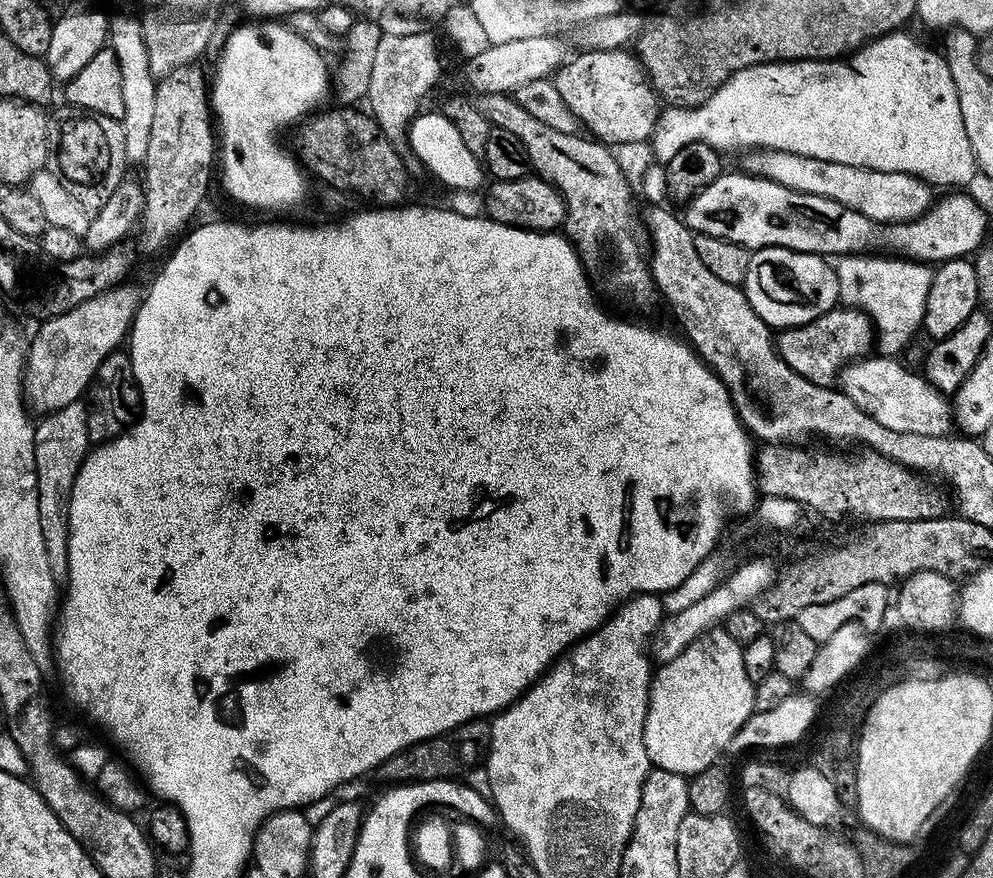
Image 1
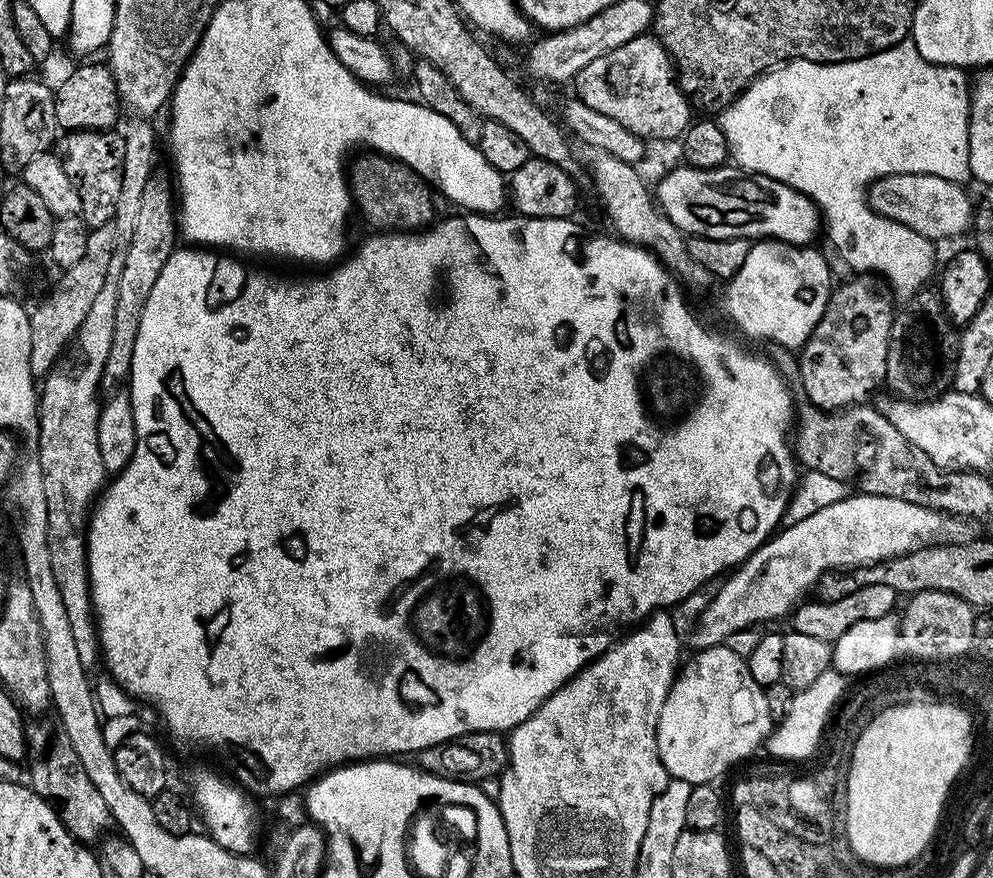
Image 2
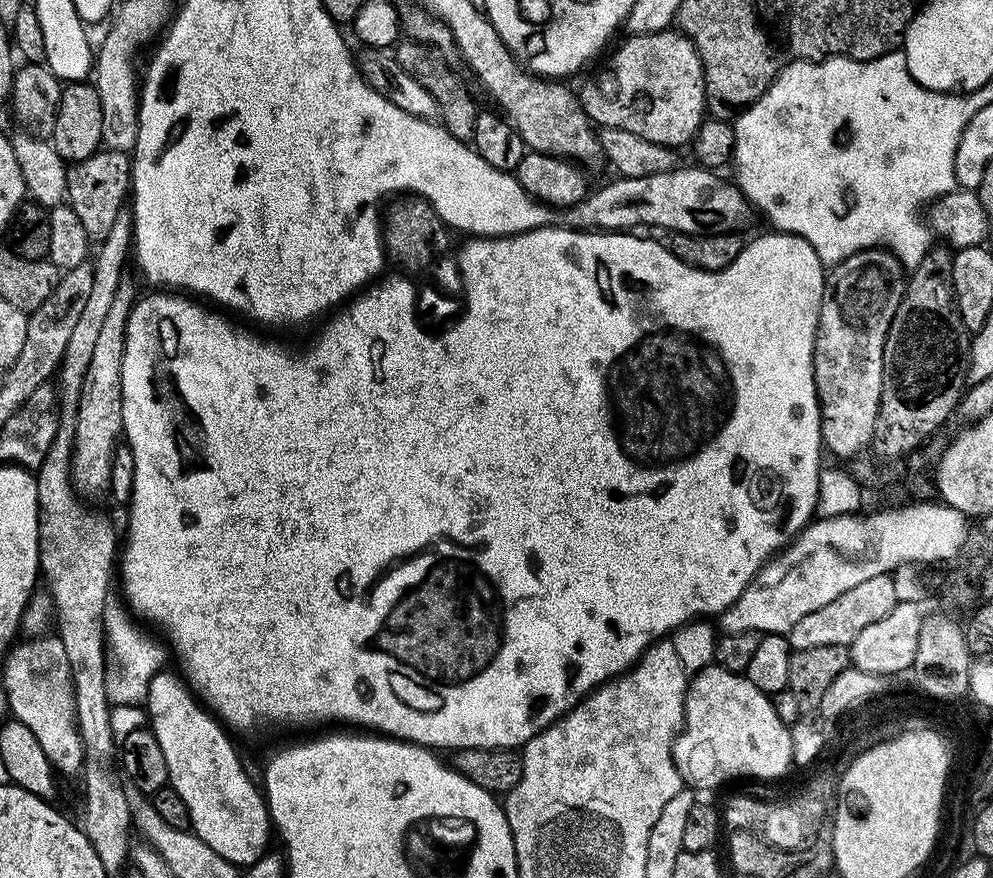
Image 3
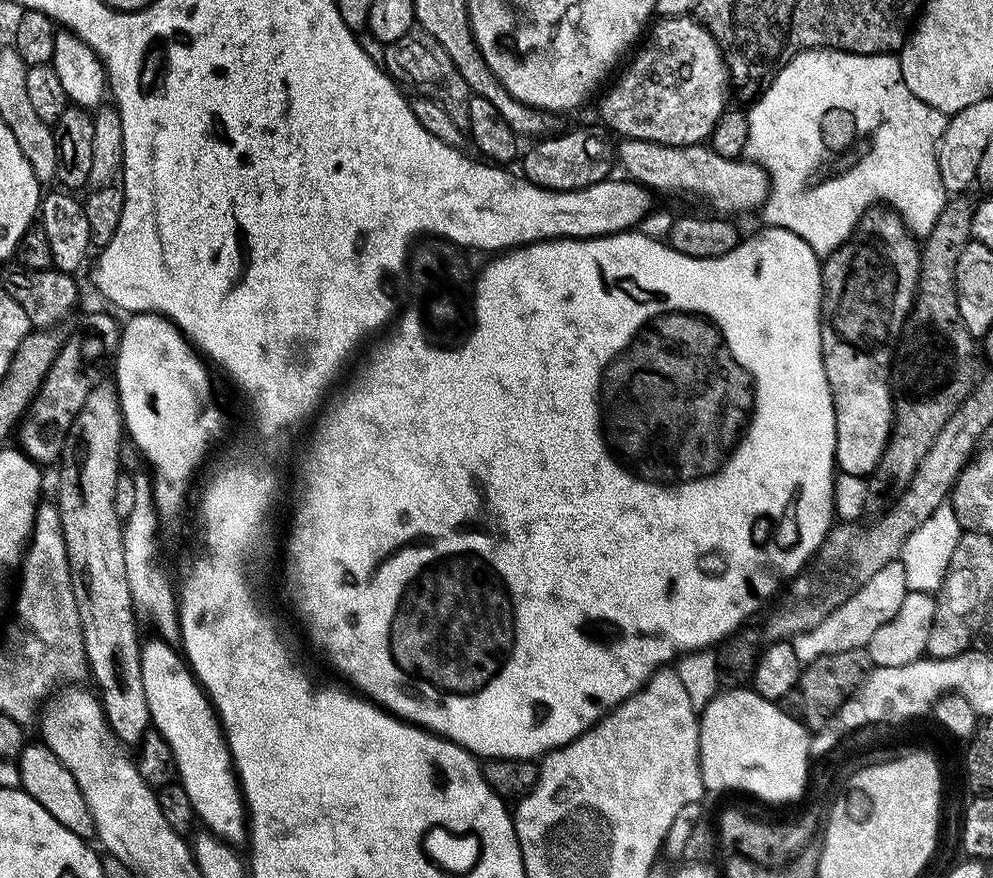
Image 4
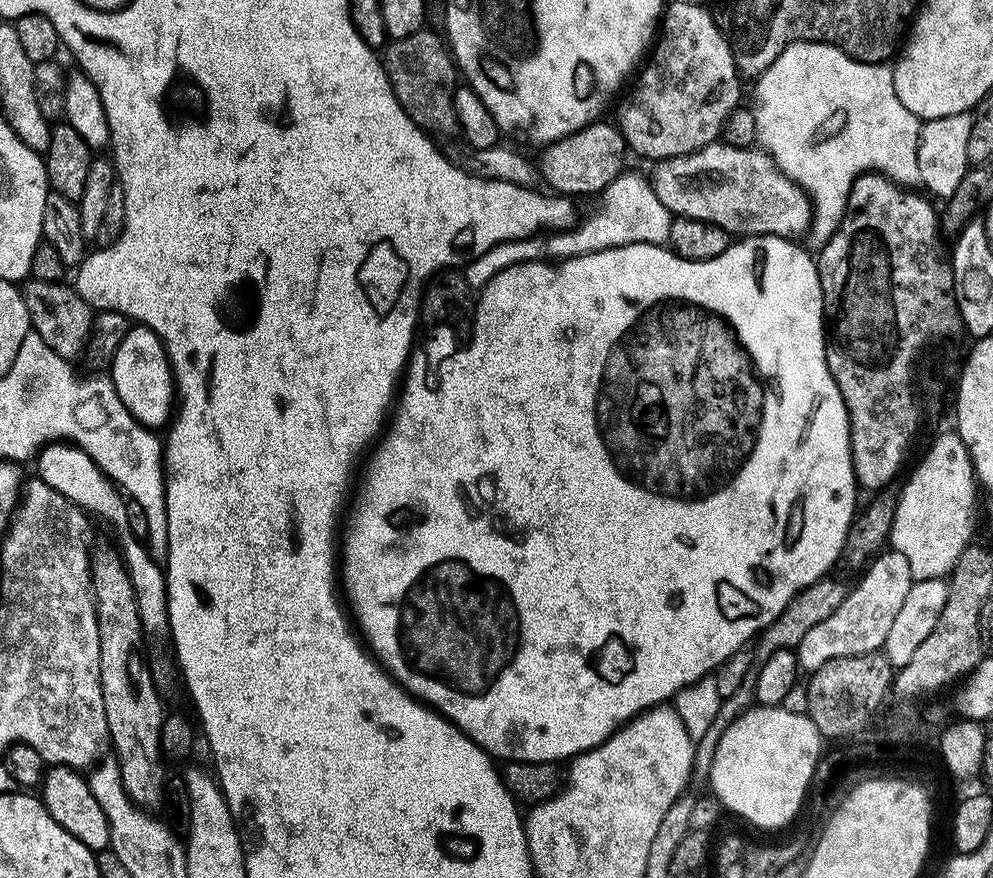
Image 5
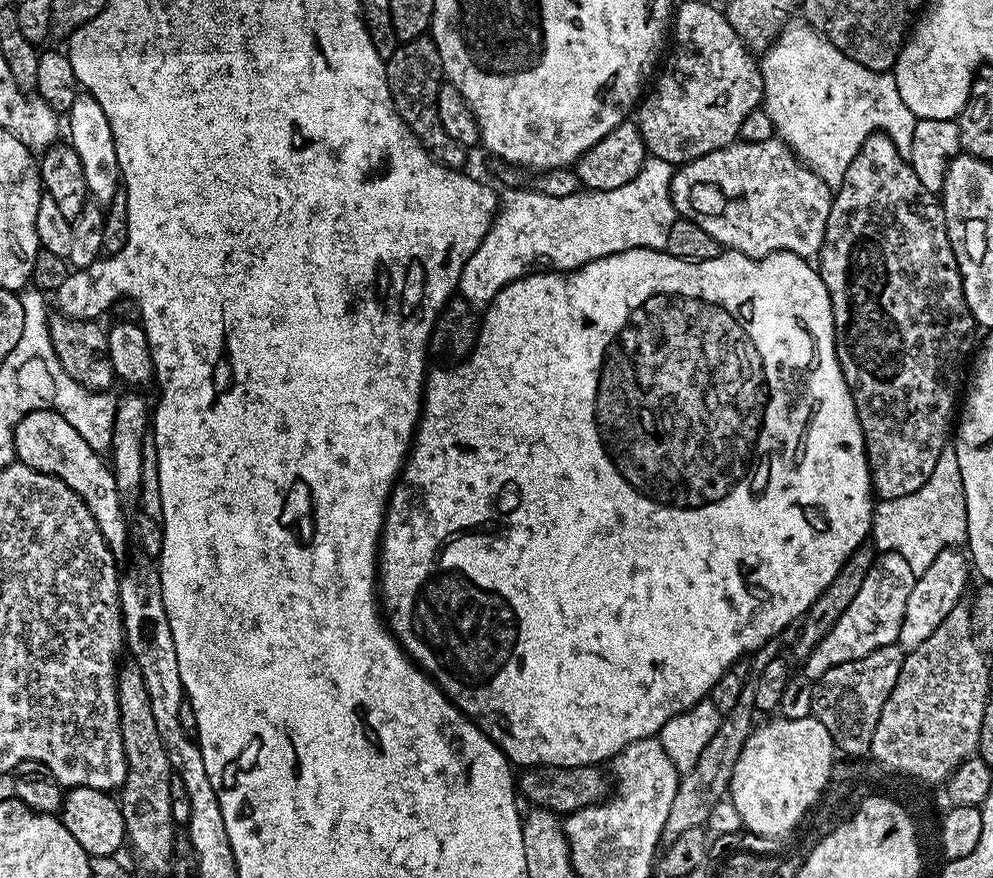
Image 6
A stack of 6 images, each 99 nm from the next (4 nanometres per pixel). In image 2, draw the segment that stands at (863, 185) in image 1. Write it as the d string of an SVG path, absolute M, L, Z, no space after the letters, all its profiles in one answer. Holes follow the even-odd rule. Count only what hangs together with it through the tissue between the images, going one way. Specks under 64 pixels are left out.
M894 174L869 184L866 199L877 214L894 224L901 224L916 235L913 237L937 242L960 236L972 227L974 200L964 193L964 187L963 183L930 174Z

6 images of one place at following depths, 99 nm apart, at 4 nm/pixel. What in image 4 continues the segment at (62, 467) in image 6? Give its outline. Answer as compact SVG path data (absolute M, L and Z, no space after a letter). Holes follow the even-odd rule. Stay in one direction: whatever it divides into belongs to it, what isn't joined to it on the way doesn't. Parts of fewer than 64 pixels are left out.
M158 636L141 645L140 661L151 725L166 738L174 754L178 782L186 790L197 819L212 835L240 846L248 838L247 809L228 742L207 693L200 687L183 655Z

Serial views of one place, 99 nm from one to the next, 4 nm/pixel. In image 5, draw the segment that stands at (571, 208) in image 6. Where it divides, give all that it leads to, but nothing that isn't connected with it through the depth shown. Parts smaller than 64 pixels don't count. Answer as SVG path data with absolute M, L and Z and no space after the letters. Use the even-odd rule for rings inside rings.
M625 170L610 186L605 188L599 197L600 205L588 217L572 224L567 230L556 230L540 238L525 238L522 240L507 240L481 256L472 256L467 261L462 275L473 290L479 290L502 270L515 264L527 264L529 260L541 259L540 251L545 248L552 258L567 258L581 256L607 248L621 248L627 244L659 244L667 245L670 226L674 219L672 213L662 206L658 194L654 194L652 181L647 175L639 176L636 172ZM601 199L601 200L600 200ZM548 236L548 237L547 237ZM468 267L468 269L466 269Z

